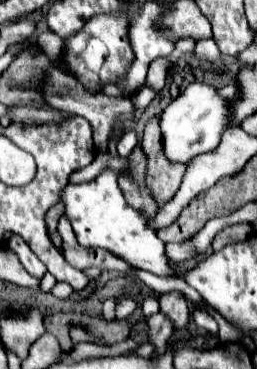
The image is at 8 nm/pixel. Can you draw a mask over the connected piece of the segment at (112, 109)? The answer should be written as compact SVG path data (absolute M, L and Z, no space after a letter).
M50 67L47 70L47 81L45 81L45 99L47 104L59 111L69 111L73 115L85 117L91 127L93 127L93 139L95 139L95 147L99 151L107 151L111 133L115 123L119 123L125 131L129 129L131 121L133 121L133 111L135 111L135 103L129 97L107 97L107 95L87 95L87 91L83 91L83 87L79 87L79 83L73 81L73 76L68 75L56 67Z

